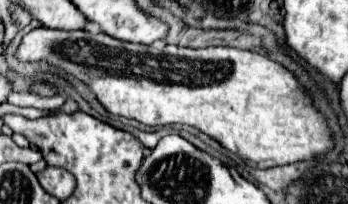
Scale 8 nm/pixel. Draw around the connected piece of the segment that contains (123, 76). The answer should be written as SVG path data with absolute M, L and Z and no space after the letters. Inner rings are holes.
M36 28L22 38L16 52L22 62L48 62L76 80L84 82L96 100L116 116L138 120L146 126L186 124L220 142L226 150L240 156L252 168L272 168L326 154L332 148L332 136L324 116L312 106L310 96L298 86L292 72L272 62L264 54L238 48L182 48L164 42L150 46L116 40L108 34L92 34L86 30Z

